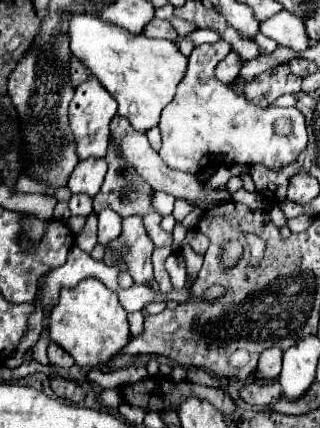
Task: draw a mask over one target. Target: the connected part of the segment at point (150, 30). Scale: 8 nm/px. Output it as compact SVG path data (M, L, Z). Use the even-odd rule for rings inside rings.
M153 18L153 20L145 26L143 34L149 36L149 38L167 38L167 40L175 40L175 38L177 38L175 28L173 28L167 20L159 20L159 18Z

